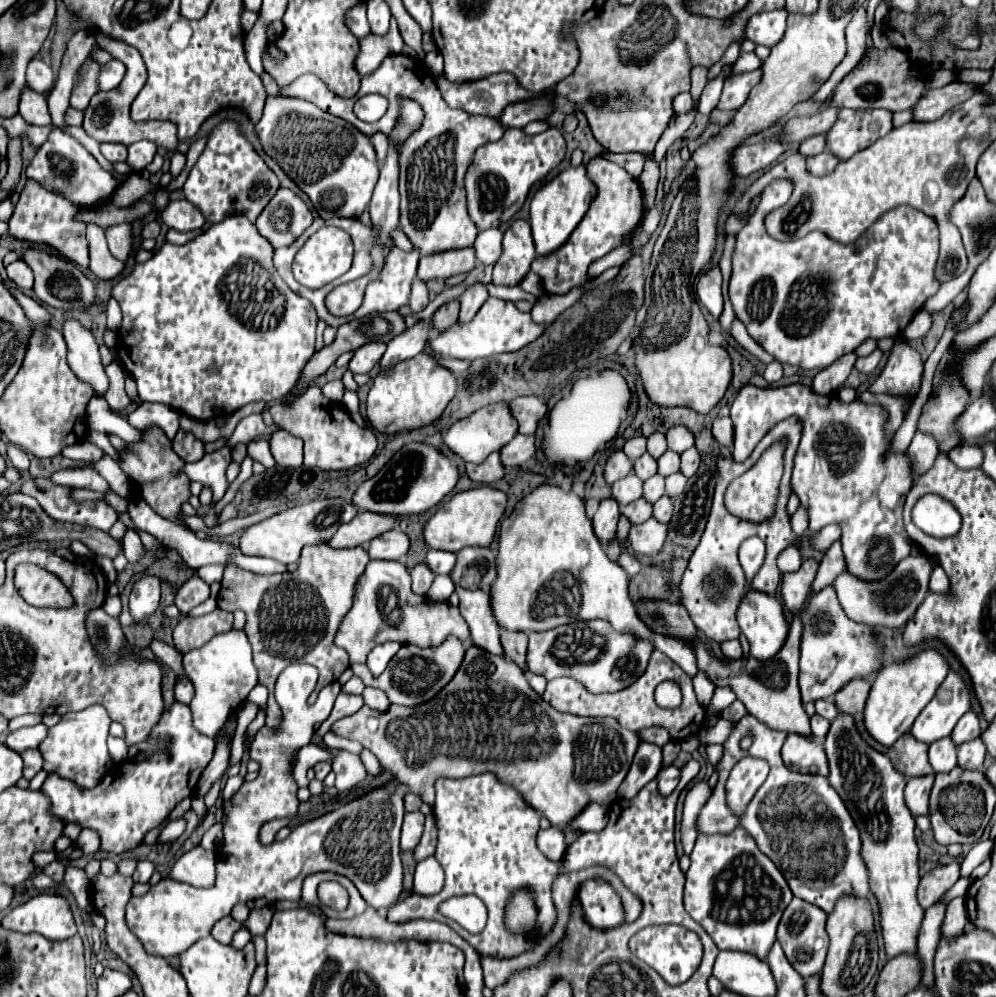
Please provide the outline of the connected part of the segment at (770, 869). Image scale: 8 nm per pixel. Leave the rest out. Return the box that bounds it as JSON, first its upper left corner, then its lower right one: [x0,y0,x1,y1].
[685,830,793,960]

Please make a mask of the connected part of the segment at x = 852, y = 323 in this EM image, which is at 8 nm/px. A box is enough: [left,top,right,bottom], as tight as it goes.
[729,180,939,370]

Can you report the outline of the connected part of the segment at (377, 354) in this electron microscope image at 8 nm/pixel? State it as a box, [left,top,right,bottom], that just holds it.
[349,342,385,374]

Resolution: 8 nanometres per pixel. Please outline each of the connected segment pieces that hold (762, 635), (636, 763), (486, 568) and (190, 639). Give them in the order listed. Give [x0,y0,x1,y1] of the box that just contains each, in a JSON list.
[[737,594,789,660],[617,742,663,798],[451,548,497,588],[173,608,233,654]]

